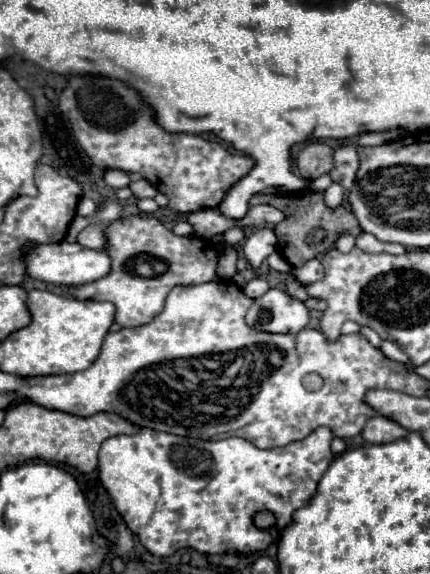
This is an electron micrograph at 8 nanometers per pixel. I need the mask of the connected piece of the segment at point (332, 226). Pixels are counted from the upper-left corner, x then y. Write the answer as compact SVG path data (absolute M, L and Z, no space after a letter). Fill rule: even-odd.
M317 192L303 194L299 200L297 200L297 196L289 196L289 194L267 194L267 196L257 194L257 196L253 196L249 200L249 204L251 206L255 206L255 204L271 204L271 206L275 206L275 208L279 208L279 210L283 210L287 214L287 220L283 220L279 224L281 230L275 230L275 234L277 234L279 244L281 244L281 254L289 260L291 266L303 266L307 260L317 258L319 254L327 252L329 248L333 248L333 244L337 242L337 238L341 234L359 236L363 232L361 226L359 226L359 222L357 222L357 218L355 218L355 214L351 210L347 210L343 206L339 206L339 208L327 208L325 202L323 202L323 194L317 194ZM315 228L325 228L327 230L327 238L319 246L311 246L305 240L307 234L311 230L315 230Z

